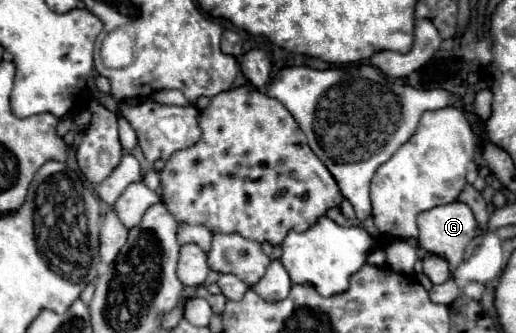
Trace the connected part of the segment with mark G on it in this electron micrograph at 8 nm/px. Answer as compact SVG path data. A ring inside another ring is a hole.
M454 201L454 203L448 203L448 205L440 205L440 207L434 207L430 211L420 213L420 217L418 217L418 229L420 229L418 245L422 249L426 249L428 253L446 259L448 265L450 265L452 275L458 269L458 265L462 263L462 259L464 259L464 251L466 251L468 243L478 233L478 225L474 221L472 209L468 209L468 205L464 205L460 201Z

